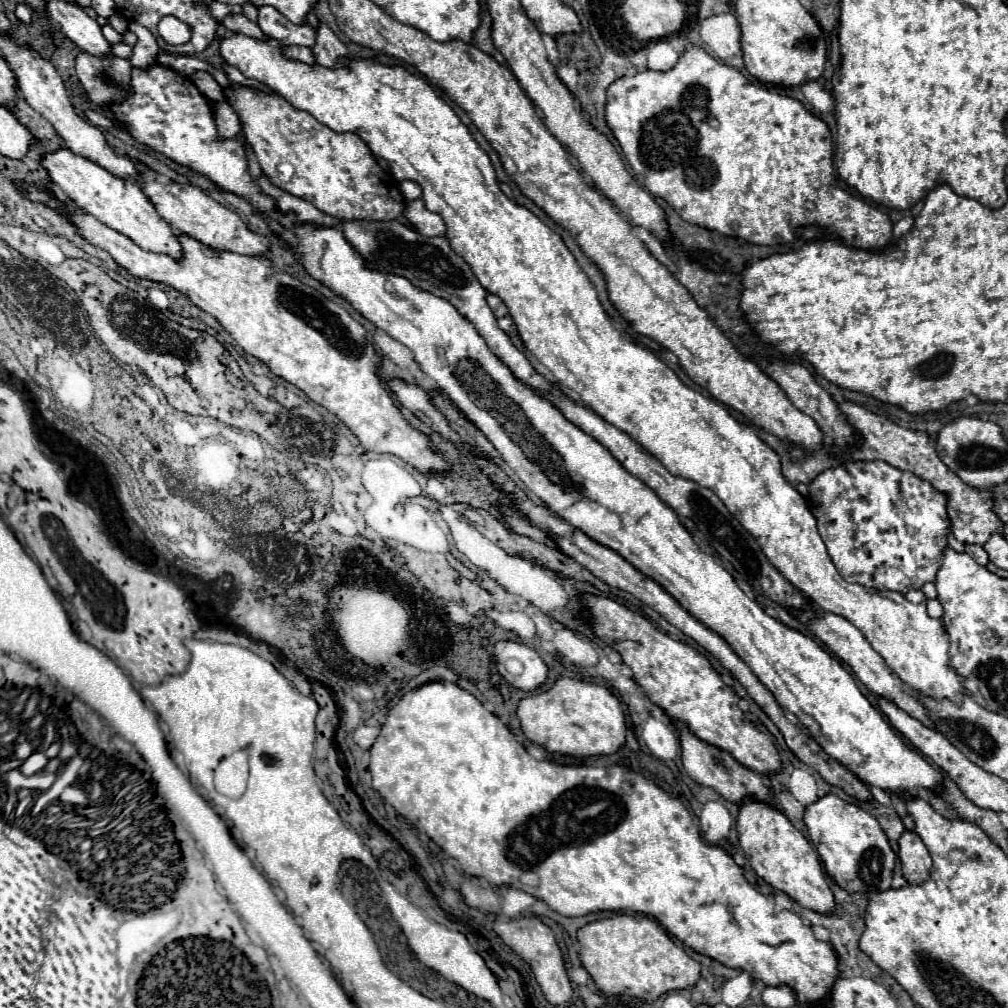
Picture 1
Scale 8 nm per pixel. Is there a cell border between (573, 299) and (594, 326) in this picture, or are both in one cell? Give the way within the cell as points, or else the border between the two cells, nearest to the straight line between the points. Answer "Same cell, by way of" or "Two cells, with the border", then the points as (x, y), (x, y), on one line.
Same cell, by way of (587, 313)

